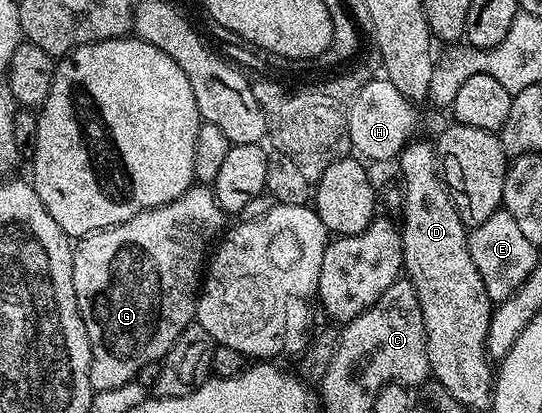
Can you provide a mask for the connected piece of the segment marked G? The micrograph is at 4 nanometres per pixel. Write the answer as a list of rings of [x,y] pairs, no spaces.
[[[194,186],[163,206],[135,214],[135,218],[100,232],[90,232],[76,241],[73,285],[91,346],[89,381],[94,392],[115,390],[115,386],[135,380],[147,362],[160,361],[171,350],[175,338],[183,334],[188,324],[194,323],[207,253],[214,243],[213,235],[226,227],[225,220],[227,213],[217,205],[212,191],[205,186]]]

